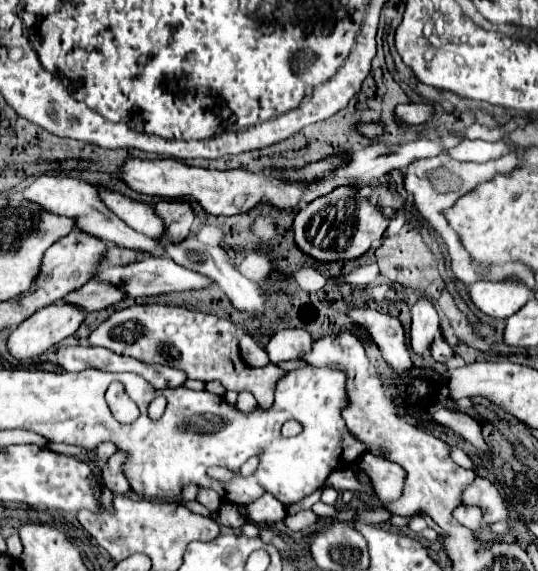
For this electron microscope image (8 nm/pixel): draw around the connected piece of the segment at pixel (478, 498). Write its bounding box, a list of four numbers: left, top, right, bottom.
[463,477,509,523]

